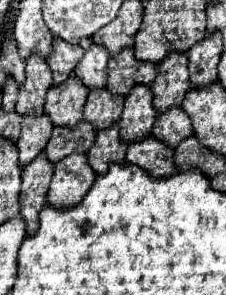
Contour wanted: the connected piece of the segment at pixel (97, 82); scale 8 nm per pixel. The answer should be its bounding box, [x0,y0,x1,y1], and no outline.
[75,42,109,88]

